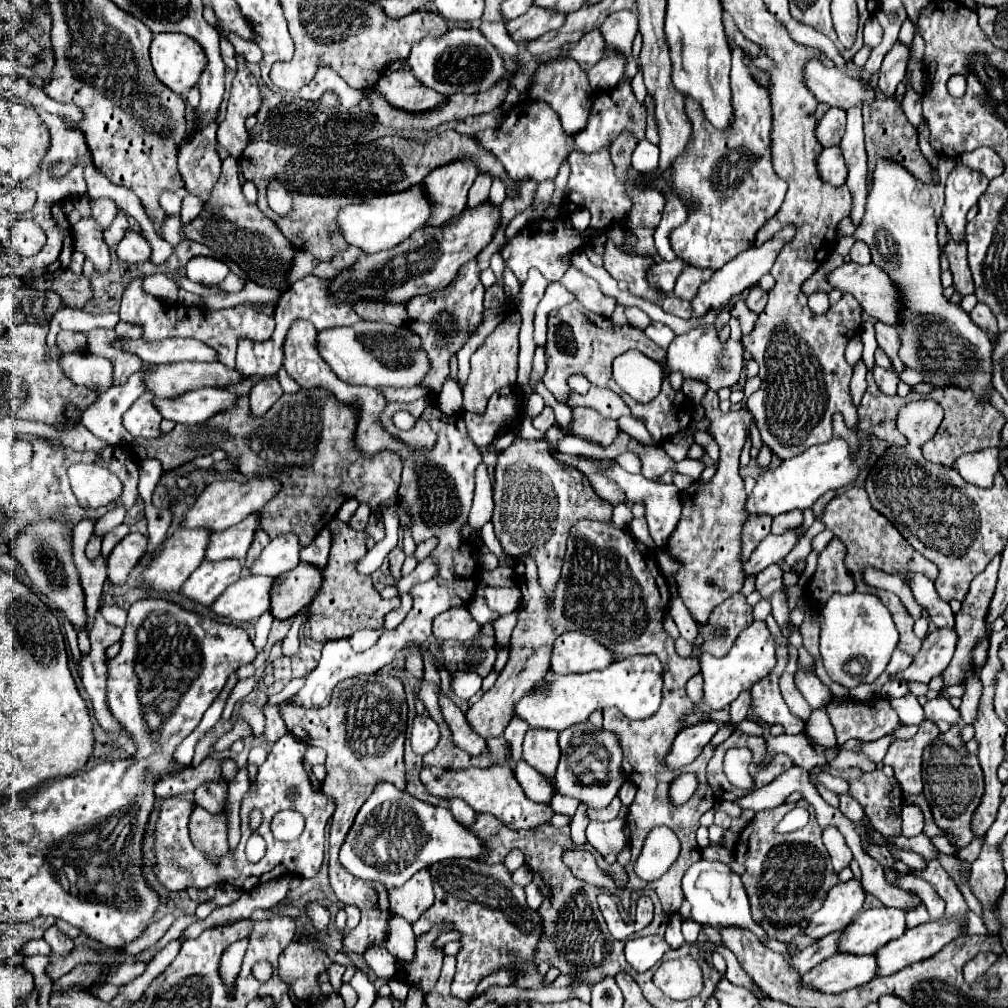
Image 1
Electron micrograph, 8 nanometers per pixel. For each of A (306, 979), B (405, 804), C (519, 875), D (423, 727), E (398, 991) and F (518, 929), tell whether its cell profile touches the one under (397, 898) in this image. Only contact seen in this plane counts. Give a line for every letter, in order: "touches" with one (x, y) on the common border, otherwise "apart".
A: apart
B: touches (409, 879)
C: apart
D: apart
E: apart
F: touches (429, 907)

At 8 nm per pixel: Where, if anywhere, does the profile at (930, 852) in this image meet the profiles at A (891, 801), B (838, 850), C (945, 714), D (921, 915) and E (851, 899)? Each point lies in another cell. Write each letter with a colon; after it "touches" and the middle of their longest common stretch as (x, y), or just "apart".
A: touches (893, 836)
B: apart
C: apart
D: apart
E: apart

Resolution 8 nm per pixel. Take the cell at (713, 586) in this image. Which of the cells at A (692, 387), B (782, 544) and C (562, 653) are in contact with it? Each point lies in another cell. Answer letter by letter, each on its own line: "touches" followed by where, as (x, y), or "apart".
A: touches (704, 395)
B: touches (743, 569)
C: apart

